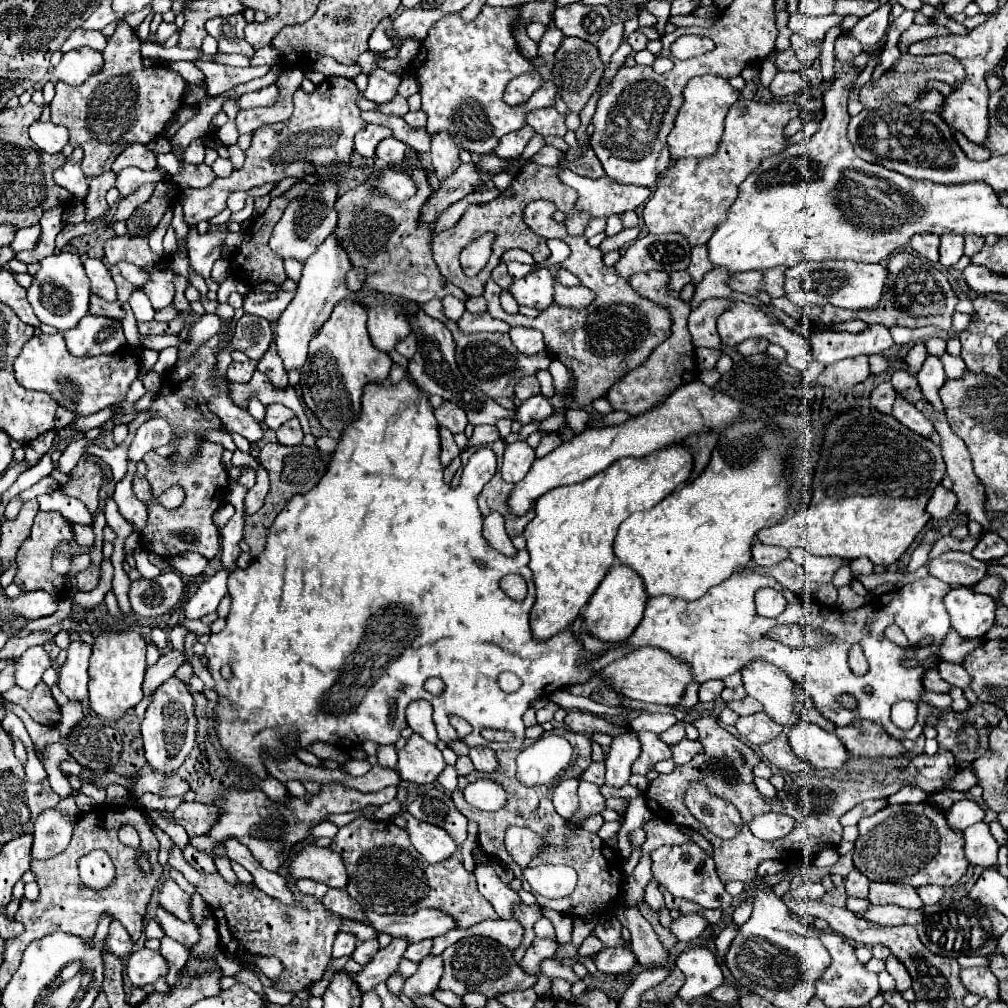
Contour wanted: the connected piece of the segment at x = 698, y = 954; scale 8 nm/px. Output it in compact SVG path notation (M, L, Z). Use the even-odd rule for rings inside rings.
M688 948L678 956L676 966L686 976L686 984L680 988L678 996L686 1004L692 1004L696 998L710 994L722 984L722 970L712 952L706 948Z

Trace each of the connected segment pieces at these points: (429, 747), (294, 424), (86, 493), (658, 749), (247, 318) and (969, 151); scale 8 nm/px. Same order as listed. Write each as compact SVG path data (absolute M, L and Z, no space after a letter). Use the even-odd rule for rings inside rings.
M412 734L406 740L406 746L398 750L398 772L406 782L412 784L434 782L444 768L446 762L442 758L442 752L418 734Z
M288 420L284 422L278 430L276 430L276 438L280 444L284 446L296 446L302 442L304 438L304 432L300 428L300 422L298 420Z
M80 460L78 466L72 470L72 480L62 486L68 496L82 500L88 510L94 514L98 508L98 490L102 486L102 470L94 462Z
M638 732L638 738L640 738L640 744L642 744L642 754L632 764L632 774L648 774L660 760L672 758L670 746L666 746L656 734Z
M244 314L238 324L236 324L236 334L228 346L228 350L220 352L218 358L218 372L224 376L226 368L230 364L230 354L234 350L244 352L250 360L260 360L264 350L270 346L272 340L272 328L270 322L260 318L260 316L252 316L252 314Z
M954 134L954 138L956 138L956 142L962 146L962 150L964 150L964 154L970 158L970 160L988 160L990 156L992 156L992 152L990 150L986 150L986 148L982 148L982 146L978 146L978 144L974 144L974 142L968 142L968 138L964 138L964 134Z

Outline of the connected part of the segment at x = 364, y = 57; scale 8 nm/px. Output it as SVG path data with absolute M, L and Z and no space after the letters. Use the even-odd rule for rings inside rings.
M364 52L364 54L360 54L358 58L356 58L356 62L354 62L356 66L360 66L362 68L362 72L364 74L368 74L372 68L376 68L376 64L378 64L378 58L374 56L374 52Z

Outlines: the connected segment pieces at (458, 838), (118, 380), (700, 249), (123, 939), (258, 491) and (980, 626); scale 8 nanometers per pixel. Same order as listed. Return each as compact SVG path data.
M438 788L426 790L414 802L410 802L406 810L418 820L444 828L458 846L468 836L468 820L464 818L464 814L456 810L452 798L446 796L444 790L438 790Z
M34 334L22 348L20 356L14 360L14 376L20 386L34 392L46 392L58 406L76 412L76 418L96 414L98 410L124 400L130 384L140 372L140 358L132 354L126 346L112 354L102 354L94 358L72 356L66 348L62 334Z
M694 246L692 248L692 256L690 256L690 266L688 272L692 274L694 282L700 282L704 278L706 272L710 272L714 268L714 264L708 260L708 246Z
M114 920L110 924L110 934L106 936L106 946L118 958L124 958L124 956L128 956L132 952L134 942L132 942L132 938L128 938L128 932L124 930L124 926L118 920Z
M258 466L258 470L256 470L256 486L250 488L246 498L244 498L244 514L246 516L252 516L252 514L256 514L262 508L264 498L268 494L268 488L270 488L268 472L262 466Z
M958 586L944 598L952 628L964 638L980 638L994 626L996 602L988 594L978 594L972 588Z

